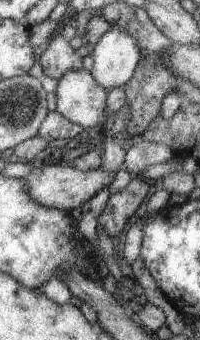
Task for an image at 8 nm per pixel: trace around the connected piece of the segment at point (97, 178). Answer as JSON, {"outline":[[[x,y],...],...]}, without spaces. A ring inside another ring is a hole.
{"outline":[[[36,162],[29,175],[22,180],[27,184],[27,191],[35,201],[47,207],[70,211],[90,200],[102,188],[110,186],[116,173],[116,171],[106,171],[102,167],[96,170],[83,171],[76,167],[67,167],[65,164],[59,162],[54,162],[53,164]]]}

